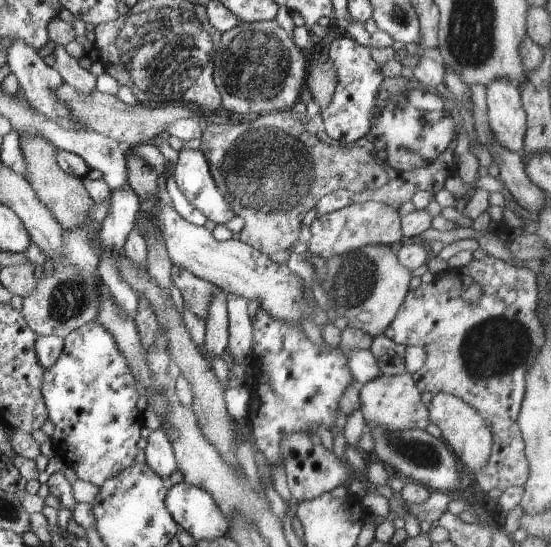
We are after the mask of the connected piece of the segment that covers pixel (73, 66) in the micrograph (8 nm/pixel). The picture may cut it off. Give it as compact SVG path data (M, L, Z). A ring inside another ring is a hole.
M57 45L53 55L56 61L53 68L60 74L65 84L72 86L77 92L84 95L97 91L97 77L88 70L84 70L78 59L69 56L64 46Z

